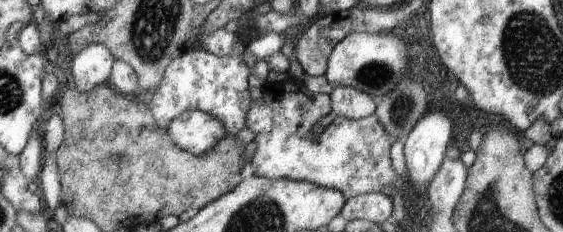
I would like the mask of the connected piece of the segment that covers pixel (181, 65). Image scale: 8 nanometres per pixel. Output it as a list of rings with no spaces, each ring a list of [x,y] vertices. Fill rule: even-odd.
[[[205,49],[184,52],[168,66],[163,82],[149,104],[152,106],[157,124],[165,129],[174,118],[185,111],[195,109],[220,118],[228,134],[235,136],[246,127],[246,116],[251,106],[247,83],[250,72],[242,55],[217,56]]]

